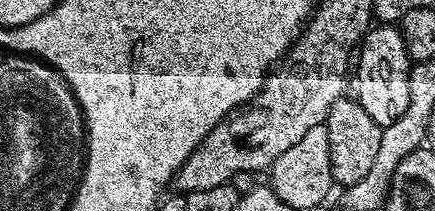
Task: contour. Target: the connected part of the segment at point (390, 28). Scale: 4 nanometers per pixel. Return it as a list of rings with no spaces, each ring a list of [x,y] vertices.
[[[389,22],[370,27],[360,47],[362,54],[355,83],[355,89],[357,89],[355,99],[363,106],[363,110],[367,110],[367,114],[371,114],[371,118],[375,118],[377,124],[382,126],[394,124],[399,114],[407,110],[407,82],[411,67],[401,29]]]

